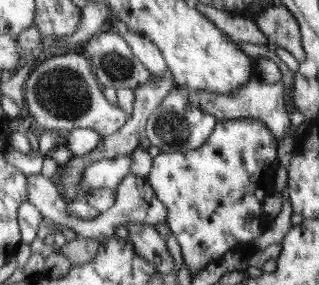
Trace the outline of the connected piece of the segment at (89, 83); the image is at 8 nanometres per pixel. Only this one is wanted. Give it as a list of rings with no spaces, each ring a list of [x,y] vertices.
[[[76,49],[63,58],[49,58],[33,72],[24,85],[24,101],[28,111],[39,126],[46,131],[70,131],[77,128],[93,129],[104,137],[117,134],[125,126],[127,112],[121,106],[111,106],[103,94],[103,86],[90,66],[90,60]]]

